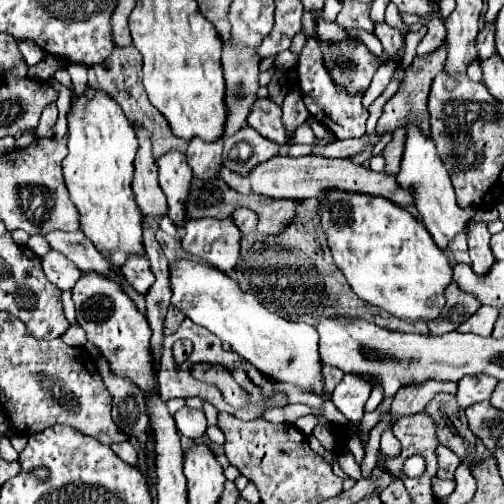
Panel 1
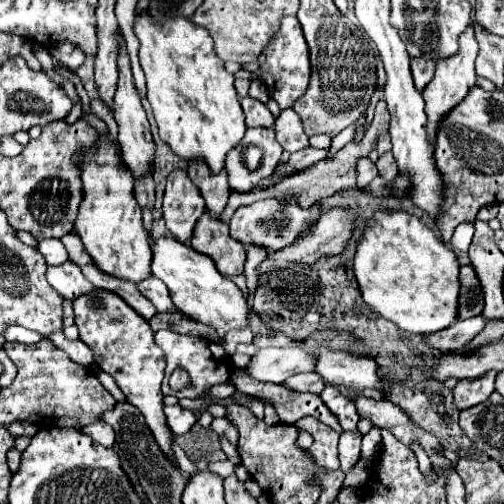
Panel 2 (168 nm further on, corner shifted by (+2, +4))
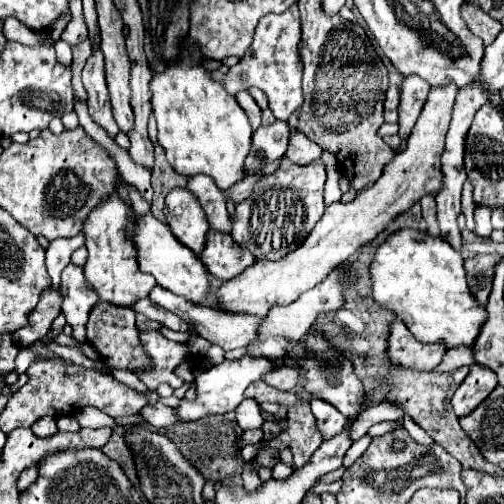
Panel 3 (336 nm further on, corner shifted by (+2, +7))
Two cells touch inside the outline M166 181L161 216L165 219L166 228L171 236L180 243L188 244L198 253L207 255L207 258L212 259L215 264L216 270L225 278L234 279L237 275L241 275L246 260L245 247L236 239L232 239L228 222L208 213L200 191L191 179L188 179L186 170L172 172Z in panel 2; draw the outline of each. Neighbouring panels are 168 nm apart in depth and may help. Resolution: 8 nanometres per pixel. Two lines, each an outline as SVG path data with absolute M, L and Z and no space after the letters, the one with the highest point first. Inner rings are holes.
M176 170L166 179L161 216L171 236L188 244L199 218L207 212L197 186L188 179L186 170Z
M205 212L196 223L188 246L212 259L215 268L225 278L234 279L243 273L246 252L239 241L232 239L228 222Z

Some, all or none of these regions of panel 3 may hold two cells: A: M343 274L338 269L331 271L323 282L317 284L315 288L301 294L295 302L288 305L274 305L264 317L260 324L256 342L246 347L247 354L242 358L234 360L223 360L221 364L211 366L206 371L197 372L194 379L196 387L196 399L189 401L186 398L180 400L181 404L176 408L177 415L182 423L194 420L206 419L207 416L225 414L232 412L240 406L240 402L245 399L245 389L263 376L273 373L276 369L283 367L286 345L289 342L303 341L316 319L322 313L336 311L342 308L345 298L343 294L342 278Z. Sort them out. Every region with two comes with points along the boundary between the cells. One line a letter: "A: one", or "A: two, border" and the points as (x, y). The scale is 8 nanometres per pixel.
A: two, border (247, 354), (258, 355), (273, 361), (281, 359)

